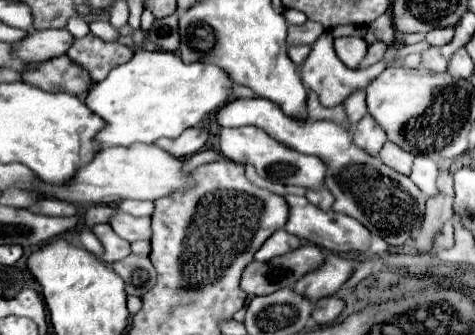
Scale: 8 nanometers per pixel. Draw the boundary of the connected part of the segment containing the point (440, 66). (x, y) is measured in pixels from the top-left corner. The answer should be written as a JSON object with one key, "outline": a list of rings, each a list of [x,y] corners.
{"outline":[[[428,46],[428,48],[422,52],[422,66],[428,68],[428,70],[432,70],[432,72],[446,72],[448,62],[442,58],[440,48]]]}

